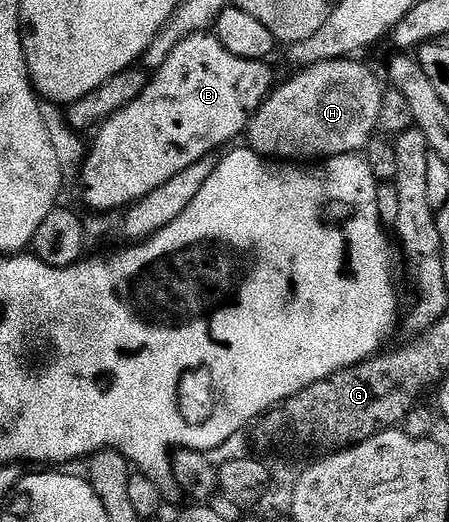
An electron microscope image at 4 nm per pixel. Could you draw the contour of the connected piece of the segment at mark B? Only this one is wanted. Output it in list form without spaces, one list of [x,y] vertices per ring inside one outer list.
[[[202,32],[202,33],[193,34],[181,40],[181,42],[177,44],[177,48],[173,48],[172,52],[169,53],[168,59],[165,60],[163,64],[161,64],[158,70],[154,71],[154,73],[150,75],[148,84],[146,88],[144,88],[143,91],[141,92],[141,96],[137,96],[137,100],[133,100],[133,104],[129,104],[125,108],[121,108],[121,112],[117,112],[111,118],[108,118],[106,122],[102,123],[102,125],[100,125],[98,129],[94,131],[94,134],[96,133],[95,139],[93,139],[92,142],[89,142],[89,149],[86,151],[85,157],[83,160],[83,165],[81,167],[81,175],[83,174],[83,202],[85,205],[88,206],[89,208],[88,211],[112,212],[111,210],[115,208],[119,208],[119,207],[120,209],[126,208],[130,206],[131,203],[138,202],[139,199],[145,197],[145,195],[148,194],[149,192],[153,192],[153,188],[161,188],[161,184],[165,184],[165,180],[169,180],[173,176],[177,176],[177,172],[185,172],[185,168],[189,168],[189,164],[197,164],[197,160],[201,160],[204,156],[206,156],[206,154],[215,154],[216,151],[218,151],[217,149],[218,146],[224,145],[223,147],[226,147],[228,144],[231,144],[231,143],[226,144],[226,142],[233,141],[234,138],[238,136],[238,134],[240,137],[240,135],[242,135],[244,131],[246,131],[247,123],[251,121],[252,114],[254,114],[255,111],[259,109],[259,105],[261,105],[261,103],[264,100],[266,100],[268,94],[271,93],[273,87],[276,85],[277,79],[275,79],[274,76],[271,75],[271,70],[269,67],[267,67],[267,65],[268,63],[266,61],[254,62],[253,60],[245,60],[241,56],[233,56],[233,52],[229,52],[228,50],[226,50],[226,48],[223,47],[221,43],[219,43],[218,37],[216,37],[216,35],[211,32]]]

